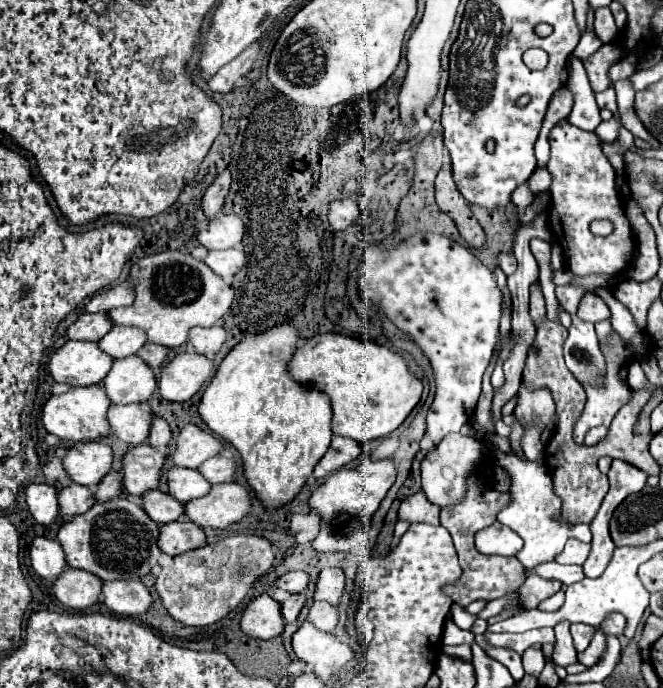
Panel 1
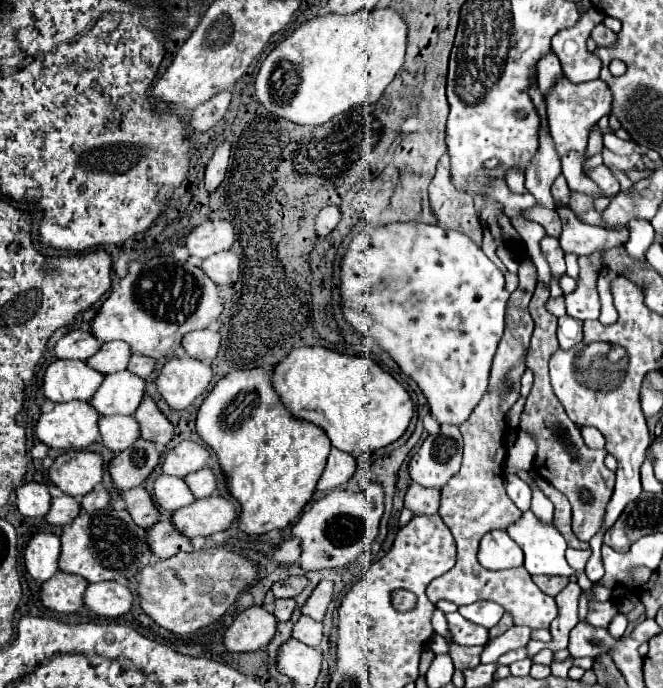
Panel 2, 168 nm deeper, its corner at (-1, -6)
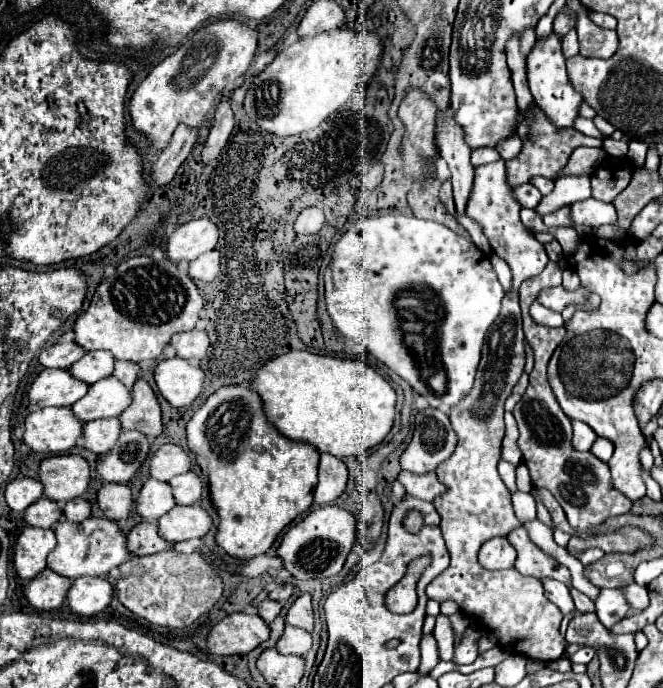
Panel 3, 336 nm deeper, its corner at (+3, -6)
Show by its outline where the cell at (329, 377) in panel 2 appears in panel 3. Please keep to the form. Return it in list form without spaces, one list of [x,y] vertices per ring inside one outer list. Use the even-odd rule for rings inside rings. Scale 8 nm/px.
[[[287,352],[279,358],[269,360],[257,372],[257,376],[251,380],[251,390],[257,392],[263,400],[265,416],[279,434],[287,436],[289,440],[307,442],[315,446],[317,452],[327,452],[337,458],[355,456],[377,446],[391,432],[395,420],[395,390],[371,366],[357,360],[341,360],[311,352]]]

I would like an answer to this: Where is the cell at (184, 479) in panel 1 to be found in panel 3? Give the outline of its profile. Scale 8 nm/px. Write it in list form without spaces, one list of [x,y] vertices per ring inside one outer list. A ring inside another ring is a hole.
[[[149,478],[137,496],[135,512],[143,518],[143,522],[157,522],[173,506],[175,500],[171,498],[171,486],[167,486],[167,482]]]

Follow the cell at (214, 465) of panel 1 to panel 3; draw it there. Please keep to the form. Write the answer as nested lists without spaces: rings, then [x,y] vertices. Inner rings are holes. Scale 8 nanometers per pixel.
[[[185,472],[179,474],[175,478],[169,480],[171,488],[173,488],[173,498],[177,504],[181,506],[191,506],[199,500],[201,490],[203,490],[203,482],[195,472]]]

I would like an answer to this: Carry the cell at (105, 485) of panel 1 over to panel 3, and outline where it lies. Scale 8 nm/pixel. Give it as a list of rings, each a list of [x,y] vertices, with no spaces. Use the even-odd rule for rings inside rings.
[[[73,498],[63,506],[63,516],[69,522],[83,522],[85,518],[89,518],[89,514],[91,514],[91,506],[83,498]]]

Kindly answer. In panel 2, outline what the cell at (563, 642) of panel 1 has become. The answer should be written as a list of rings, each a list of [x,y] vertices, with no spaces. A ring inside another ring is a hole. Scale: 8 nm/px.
[[[569,582],[569,586],[555,598],[555,602],[557,602],[557,606],[559,606],[559,614],[557,614],[557,618],[551,622],[553,642],[543,643],[541,641],[530,640],[527,644],[528,657],[530,659],[543,648],[551,648],[551,650],[567,648],[569,632],[571,632],[571,628],[579,622],[579,618],[577,618],[579,590],[581,590],[581,588],[579,588],[575,582]]]

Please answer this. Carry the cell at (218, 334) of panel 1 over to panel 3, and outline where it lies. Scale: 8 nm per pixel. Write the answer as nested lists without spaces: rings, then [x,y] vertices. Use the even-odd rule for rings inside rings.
[[[199,330],[179,332],[171,338],[171,346],[177,350],[179,358],[201,360],[209,348],[209,338],[205,332],[199,332]]]

